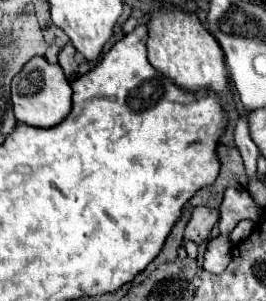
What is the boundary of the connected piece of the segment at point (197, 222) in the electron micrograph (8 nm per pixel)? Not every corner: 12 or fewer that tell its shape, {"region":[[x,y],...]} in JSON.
{"region":[[195,207],[185,239],[201,245],[219,219],[217,209]]}

